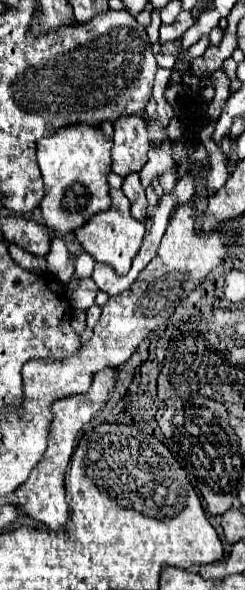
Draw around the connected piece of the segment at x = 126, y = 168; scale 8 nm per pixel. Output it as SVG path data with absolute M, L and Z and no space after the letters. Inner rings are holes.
M121 116L113 124L113 166L111 172L117 176L127 176L139 172L147 162L147 124L139 116Z

